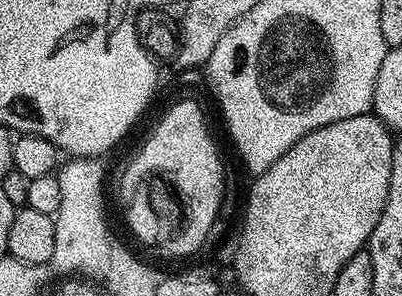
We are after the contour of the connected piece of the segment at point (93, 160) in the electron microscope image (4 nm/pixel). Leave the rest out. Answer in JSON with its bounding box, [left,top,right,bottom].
[51,157,111,275]

